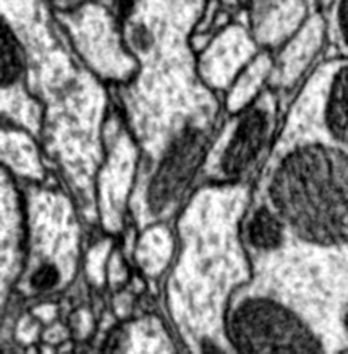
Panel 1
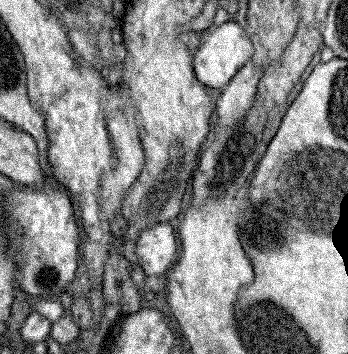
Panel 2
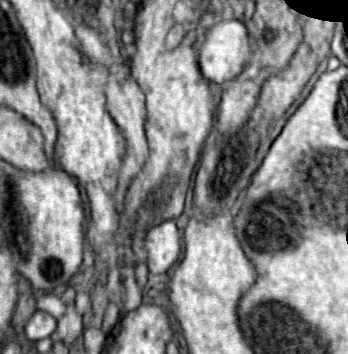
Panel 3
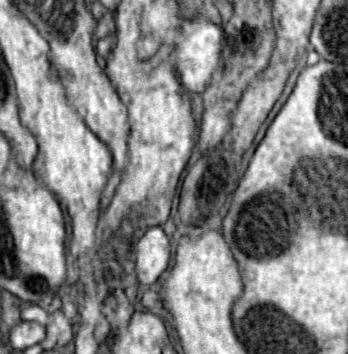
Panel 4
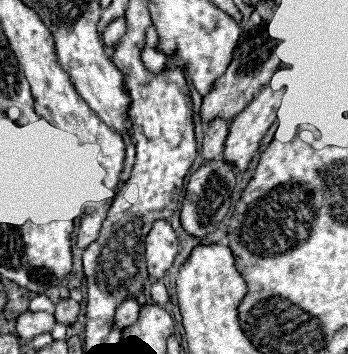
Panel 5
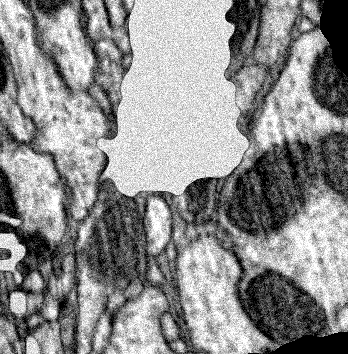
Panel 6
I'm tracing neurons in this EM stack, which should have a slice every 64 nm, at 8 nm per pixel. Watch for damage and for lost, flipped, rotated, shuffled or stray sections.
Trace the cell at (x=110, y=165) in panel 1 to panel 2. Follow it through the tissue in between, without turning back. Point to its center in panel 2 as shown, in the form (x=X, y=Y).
(x=124, y=136)

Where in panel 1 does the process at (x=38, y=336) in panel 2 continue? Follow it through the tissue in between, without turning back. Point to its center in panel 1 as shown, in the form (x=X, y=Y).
(x=27, y=332)

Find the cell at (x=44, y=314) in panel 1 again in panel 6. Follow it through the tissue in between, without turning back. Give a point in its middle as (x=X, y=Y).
(x=34, y=282)

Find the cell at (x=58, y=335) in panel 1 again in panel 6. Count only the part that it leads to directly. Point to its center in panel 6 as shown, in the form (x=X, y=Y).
(x=59, y=284)

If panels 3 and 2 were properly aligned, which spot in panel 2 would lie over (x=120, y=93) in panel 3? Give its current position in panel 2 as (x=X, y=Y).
(x=113, y=99)

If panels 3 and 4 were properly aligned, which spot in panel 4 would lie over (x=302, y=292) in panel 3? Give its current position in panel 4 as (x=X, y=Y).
(x=287, y=294)

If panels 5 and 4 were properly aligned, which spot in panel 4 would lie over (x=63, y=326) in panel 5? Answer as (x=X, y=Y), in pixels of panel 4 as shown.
(x=54, y=335)

